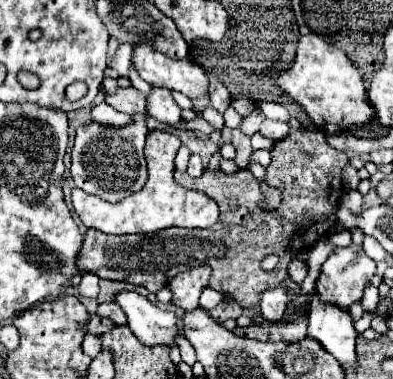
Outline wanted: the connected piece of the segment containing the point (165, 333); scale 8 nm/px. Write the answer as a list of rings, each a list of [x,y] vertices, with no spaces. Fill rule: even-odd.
[[[132,290],[116,292],[114,302],[124,310],[128,326],[138,336],[138,340],[142,340],[148,346],[170,346],[174,342],[174,334],[178,334],[178,330],[176,314],[172,310],[162,312],[146,296]]]

